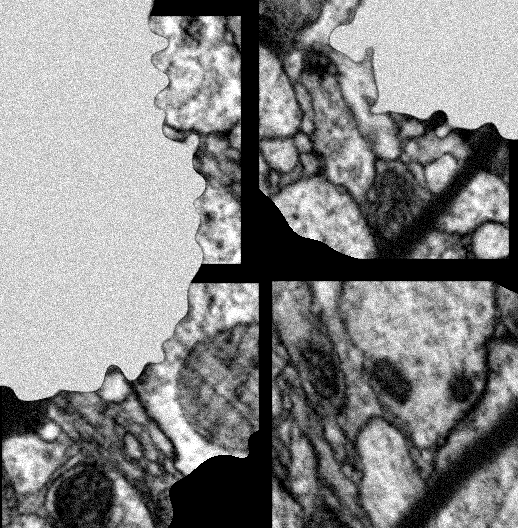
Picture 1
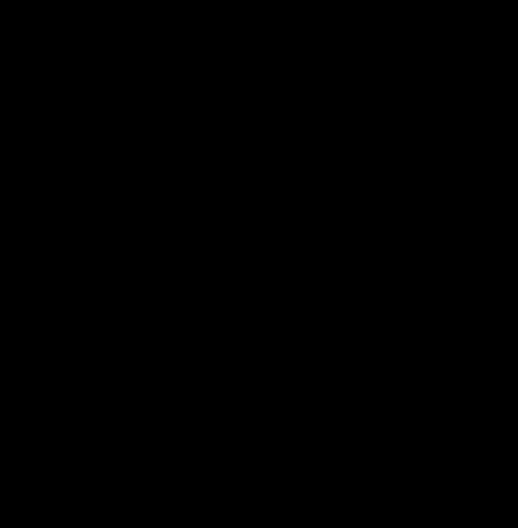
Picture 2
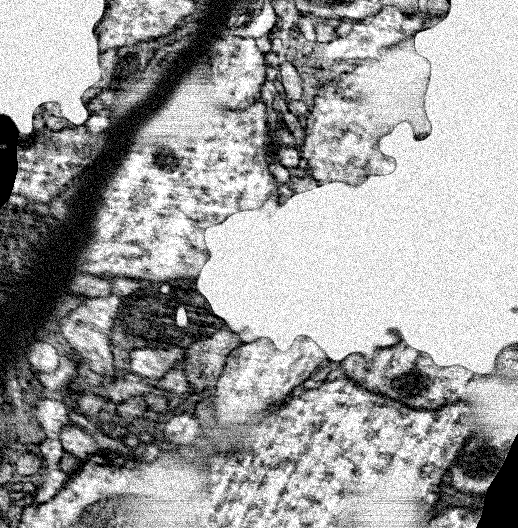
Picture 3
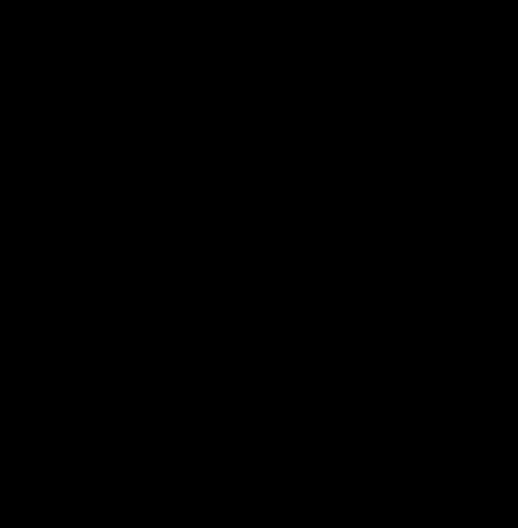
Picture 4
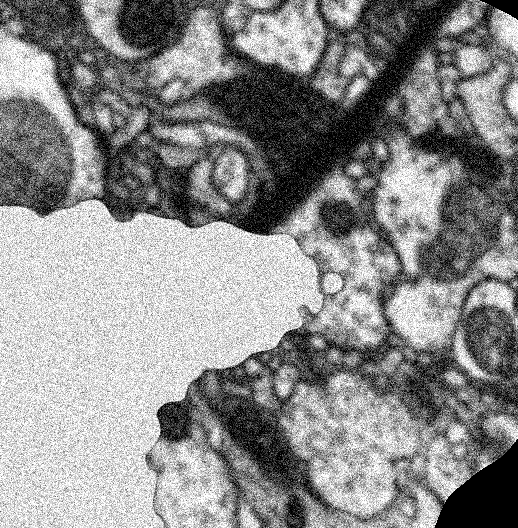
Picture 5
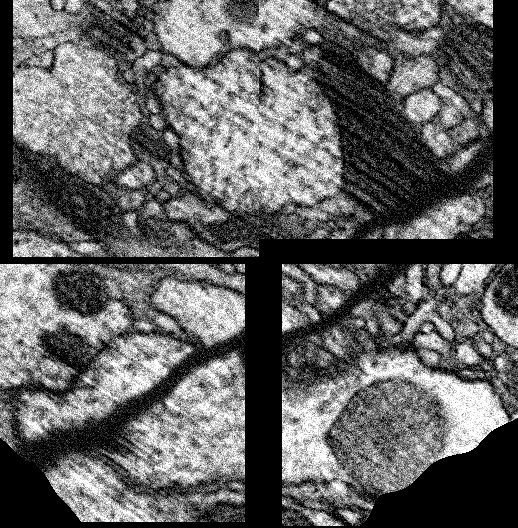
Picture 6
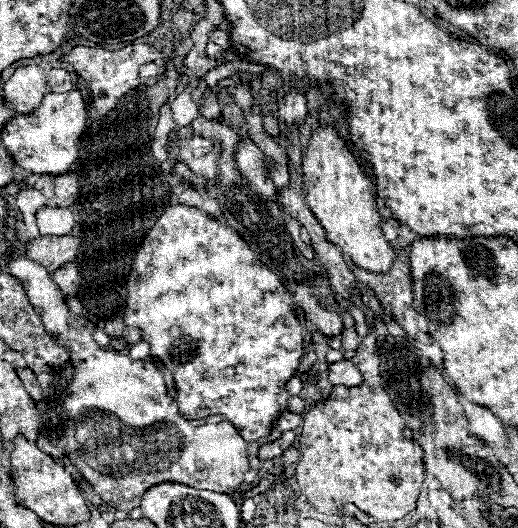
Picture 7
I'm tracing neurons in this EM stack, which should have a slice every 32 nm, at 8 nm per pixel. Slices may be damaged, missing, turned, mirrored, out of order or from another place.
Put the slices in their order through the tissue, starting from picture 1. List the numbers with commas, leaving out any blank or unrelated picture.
1, 3, 7, 5, 6

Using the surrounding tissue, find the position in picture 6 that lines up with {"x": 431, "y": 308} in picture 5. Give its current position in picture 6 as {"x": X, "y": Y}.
{"x": 196, "y": 19}

